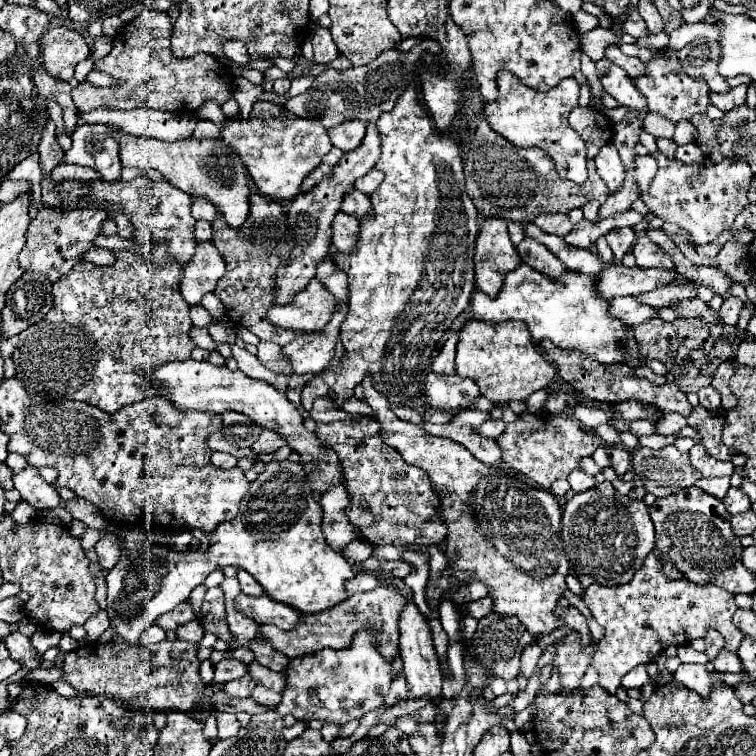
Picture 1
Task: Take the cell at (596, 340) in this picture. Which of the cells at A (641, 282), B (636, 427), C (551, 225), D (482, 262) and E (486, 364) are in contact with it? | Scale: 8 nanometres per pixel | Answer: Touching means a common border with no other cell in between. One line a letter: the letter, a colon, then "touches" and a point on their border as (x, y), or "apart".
A: touches (600, 292)
B: apart
C: apart
D: touches (502, 284)
E: touches (509, 320)

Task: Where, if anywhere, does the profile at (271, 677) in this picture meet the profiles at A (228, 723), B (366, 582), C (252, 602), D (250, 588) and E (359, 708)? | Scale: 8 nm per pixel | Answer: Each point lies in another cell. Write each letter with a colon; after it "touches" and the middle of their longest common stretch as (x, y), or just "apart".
A: apart
B: apart
C: apart
D: apart
E: touches (285, 684)

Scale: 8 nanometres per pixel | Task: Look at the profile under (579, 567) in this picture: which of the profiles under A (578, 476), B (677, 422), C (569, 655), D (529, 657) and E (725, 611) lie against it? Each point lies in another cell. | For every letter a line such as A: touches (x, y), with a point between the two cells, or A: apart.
A: touches (586, 489)
B: apart
C: apart
D: apart
E: touches (622, 583)

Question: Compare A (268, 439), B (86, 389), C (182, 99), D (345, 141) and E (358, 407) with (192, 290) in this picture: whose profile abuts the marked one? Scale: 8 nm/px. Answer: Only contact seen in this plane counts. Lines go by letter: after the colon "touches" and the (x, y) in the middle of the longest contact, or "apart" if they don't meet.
A: apart
B: touches (179, 288)
C: apart
D: apart
E: apart

